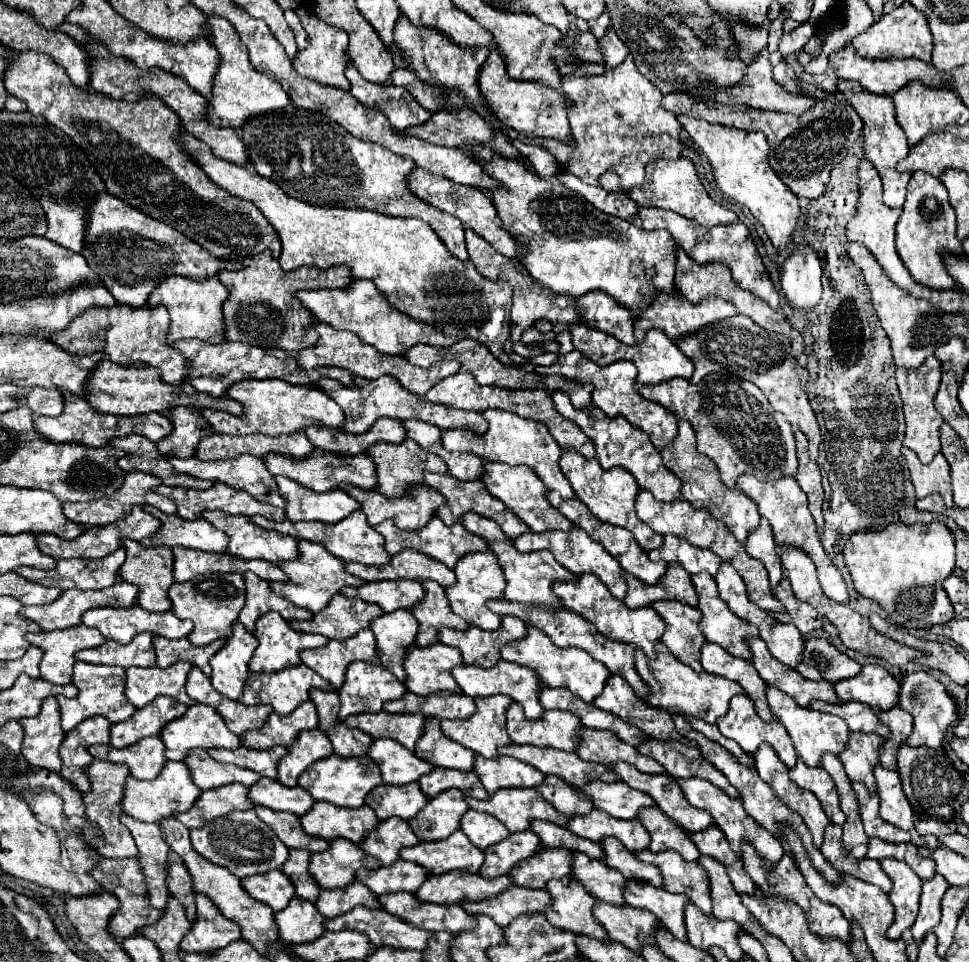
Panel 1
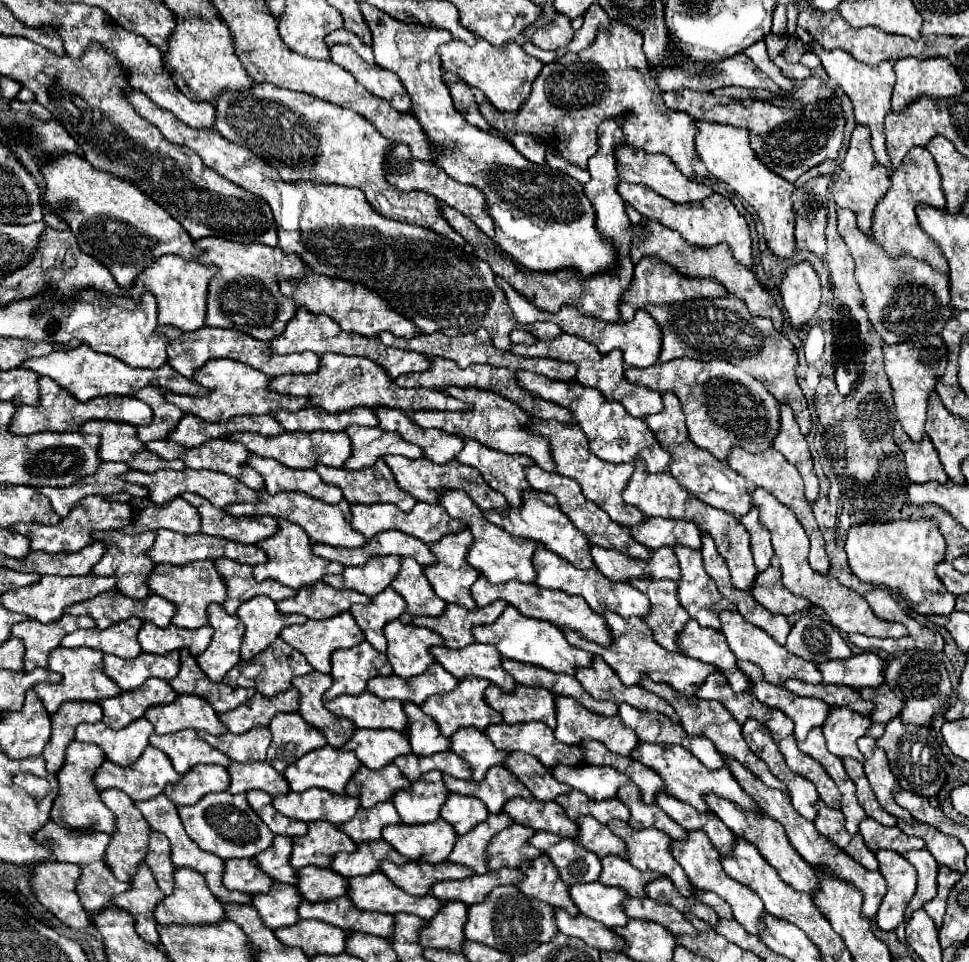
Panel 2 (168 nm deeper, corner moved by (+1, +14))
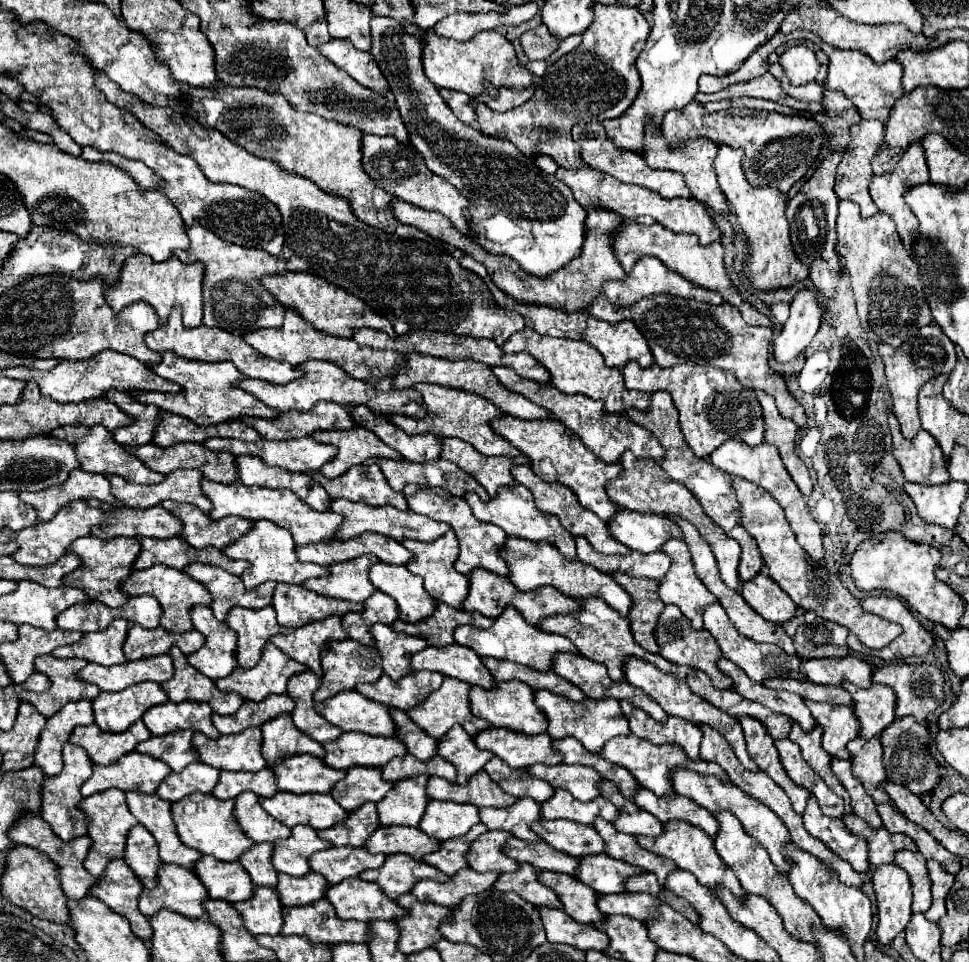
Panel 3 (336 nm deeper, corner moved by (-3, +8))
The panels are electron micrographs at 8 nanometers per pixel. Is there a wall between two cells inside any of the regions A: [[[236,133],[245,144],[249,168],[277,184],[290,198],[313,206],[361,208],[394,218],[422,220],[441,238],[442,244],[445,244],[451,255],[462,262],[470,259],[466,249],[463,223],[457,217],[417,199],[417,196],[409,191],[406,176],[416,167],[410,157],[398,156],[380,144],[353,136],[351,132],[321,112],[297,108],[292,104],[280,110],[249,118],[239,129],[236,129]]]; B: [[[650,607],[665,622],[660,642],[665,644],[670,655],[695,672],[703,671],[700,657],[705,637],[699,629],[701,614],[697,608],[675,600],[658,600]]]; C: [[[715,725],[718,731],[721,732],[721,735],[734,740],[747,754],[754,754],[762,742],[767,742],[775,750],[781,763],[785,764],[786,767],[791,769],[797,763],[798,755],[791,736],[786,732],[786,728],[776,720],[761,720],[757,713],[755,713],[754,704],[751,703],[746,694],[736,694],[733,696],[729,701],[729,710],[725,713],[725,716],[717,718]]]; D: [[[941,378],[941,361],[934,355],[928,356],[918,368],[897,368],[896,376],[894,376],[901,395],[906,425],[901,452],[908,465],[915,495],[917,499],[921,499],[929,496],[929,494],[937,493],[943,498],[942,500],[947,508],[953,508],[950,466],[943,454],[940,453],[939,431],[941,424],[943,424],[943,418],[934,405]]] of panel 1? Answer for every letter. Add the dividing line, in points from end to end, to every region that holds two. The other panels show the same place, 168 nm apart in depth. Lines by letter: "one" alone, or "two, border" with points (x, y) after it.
A: one
B: one
C: one
D: two, border (902, 446), (908, 447), (923, 463), (929, 463), (939, 453)

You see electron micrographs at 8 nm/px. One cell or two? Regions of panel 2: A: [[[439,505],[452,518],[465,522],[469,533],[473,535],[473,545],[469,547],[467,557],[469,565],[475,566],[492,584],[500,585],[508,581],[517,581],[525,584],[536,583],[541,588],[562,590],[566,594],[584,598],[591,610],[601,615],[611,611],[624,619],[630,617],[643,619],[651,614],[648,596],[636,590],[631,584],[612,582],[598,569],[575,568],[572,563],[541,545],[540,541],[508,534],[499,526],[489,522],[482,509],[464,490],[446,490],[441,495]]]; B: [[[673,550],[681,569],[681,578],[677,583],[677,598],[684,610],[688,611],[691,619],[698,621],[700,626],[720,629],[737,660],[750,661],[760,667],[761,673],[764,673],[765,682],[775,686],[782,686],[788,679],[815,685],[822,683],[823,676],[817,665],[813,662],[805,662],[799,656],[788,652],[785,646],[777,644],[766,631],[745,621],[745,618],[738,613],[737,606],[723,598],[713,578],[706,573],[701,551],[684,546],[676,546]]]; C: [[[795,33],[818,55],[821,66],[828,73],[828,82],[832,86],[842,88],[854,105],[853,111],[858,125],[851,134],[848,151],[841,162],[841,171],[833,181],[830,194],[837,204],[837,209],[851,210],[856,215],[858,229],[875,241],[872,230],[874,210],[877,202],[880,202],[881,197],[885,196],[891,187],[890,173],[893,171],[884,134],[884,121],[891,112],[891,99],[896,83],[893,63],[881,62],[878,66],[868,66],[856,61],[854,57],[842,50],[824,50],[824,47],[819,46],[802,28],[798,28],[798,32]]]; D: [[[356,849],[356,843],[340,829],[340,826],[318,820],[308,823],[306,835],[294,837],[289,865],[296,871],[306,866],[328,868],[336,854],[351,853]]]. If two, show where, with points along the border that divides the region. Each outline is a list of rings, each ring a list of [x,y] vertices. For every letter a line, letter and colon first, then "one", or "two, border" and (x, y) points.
A: two, border (541, 545), (533, 552), (532, 556), (532, 564), (536, 573), (535, 582)
B: two, border (736, 611), (730, 609), (723, 610), (718, 618), (719, 628)
C: two, border (858, 123), (862, 124), (870, 132), (872, 153), (875, 159), (889, 173)
D: one

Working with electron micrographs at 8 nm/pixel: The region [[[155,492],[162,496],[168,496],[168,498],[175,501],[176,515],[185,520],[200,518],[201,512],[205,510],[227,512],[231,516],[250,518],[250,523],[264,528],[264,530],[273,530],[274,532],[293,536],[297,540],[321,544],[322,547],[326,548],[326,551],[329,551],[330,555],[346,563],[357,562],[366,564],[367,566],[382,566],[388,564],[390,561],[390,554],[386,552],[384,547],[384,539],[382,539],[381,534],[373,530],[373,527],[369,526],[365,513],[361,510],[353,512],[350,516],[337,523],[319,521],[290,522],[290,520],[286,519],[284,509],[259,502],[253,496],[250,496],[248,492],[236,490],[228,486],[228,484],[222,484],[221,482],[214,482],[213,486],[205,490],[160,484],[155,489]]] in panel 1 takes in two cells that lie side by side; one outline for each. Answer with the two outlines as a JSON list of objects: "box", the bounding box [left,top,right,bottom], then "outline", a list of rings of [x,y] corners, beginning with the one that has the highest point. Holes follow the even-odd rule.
[{"box":[155,482,286,521],"outline":[[[214,482],[213,486],[206,488],[205,490],[195,490],[192,488],[172,487],[160,484],[155,489],[157,494],[162,496],[168,496],[168,498],[175,501],[177,509],[176,515],[185,520],[195,520],[201,517],[201,512],[205,510],[227,512],[231,516],[245,516],[246,518],[259,515],[267,518],[267,520],[280,521],[286,519],[284,509],[271,506],[271,504],[265,504],[259,502],[250,496],[248,492],[236,490],[228,486],[228,484],[222,484],[221,482]]]},{"box":[250,510,390,566],"outline":[[[361,510],[353,512],[350,516],[337,523],[319,521],[290,522],[288,519],[272,521],[259,515],[250,517],[250,523],[264,528],[264,530],[273,530],[274,532],[293,536],[297,540],[321,544],[322,547],[326,548],[326,551],[329,551],[330,555],[346,563],[357,562],[367,566],[382,566],[390,561],[390,554],[386,552],[384,547],[384,539],[382,539],[381,534],[373,530],[373,527],[369,526],[365,513]]]}]

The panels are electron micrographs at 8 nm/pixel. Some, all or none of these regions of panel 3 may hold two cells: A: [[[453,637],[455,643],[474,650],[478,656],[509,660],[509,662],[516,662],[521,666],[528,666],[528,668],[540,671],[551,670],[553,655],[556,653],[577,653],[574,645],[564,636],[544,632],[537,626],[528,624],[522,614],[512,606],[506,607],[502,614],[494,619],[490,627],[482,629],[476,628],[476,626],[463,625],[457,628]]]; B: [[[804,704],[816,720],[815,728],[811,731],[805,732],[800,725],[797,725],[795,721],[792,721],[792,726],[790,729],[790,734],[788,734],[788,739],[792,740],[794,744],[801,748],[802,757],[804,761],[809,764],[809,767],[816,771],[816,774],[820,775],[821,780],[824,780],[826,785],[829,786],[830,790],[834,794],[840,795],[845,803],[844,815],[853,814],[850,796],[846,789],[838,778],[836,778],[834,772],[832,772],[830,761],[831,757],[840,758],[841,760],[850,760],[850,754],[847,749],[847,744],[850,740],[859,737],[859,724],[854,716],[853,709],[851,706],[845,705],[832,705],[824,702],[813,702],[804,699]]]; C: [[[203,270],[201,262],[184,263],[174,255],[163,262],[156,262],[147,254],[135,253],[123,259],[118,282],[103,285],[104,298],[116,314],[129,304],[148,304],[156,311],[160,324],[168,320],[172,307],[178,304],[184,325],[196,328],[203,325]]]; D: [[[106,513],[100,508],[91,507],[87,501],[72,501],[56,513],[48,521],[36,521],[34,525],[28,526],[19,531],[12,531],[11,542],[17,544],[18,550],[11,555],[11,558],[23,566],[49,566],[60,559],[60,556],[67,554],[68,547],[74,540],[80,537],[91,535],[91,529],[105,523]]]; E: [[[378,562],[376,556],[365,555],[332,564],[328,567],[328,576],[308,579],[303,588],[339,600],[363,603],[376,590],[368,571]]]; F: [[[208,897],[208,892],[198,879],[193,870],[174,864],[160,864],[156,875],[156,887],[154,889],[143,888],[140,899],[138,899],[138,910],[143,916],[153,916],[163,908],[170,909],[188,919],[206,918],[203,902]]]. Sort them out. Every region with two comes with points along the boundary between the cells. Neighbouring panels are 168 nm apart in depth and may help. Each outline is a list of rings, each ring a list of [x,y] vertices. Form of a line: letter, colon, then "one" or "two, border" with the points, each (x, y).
A: one
B: two, border (816, 723), (822, 729), (821, 745), (831, 756)
C: one
D: one
E: one
F: one

